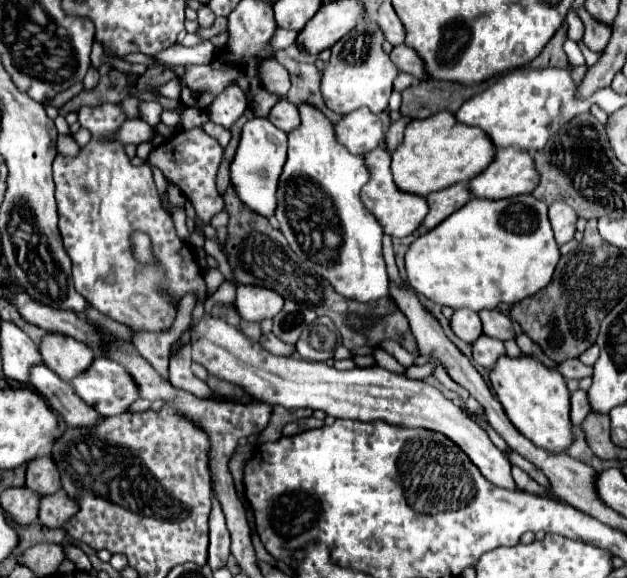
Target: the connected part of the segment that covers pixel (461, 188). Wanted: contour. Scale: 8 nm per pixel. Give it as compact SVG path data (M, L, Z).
M458 182L458 184L450 186L450 188L444 188L444 190L428 194L426 200L428 200L428 216L424 218L422 228L432 230L444 218L448 218L452 212L462 208L470 200L470 192L462 182Z

